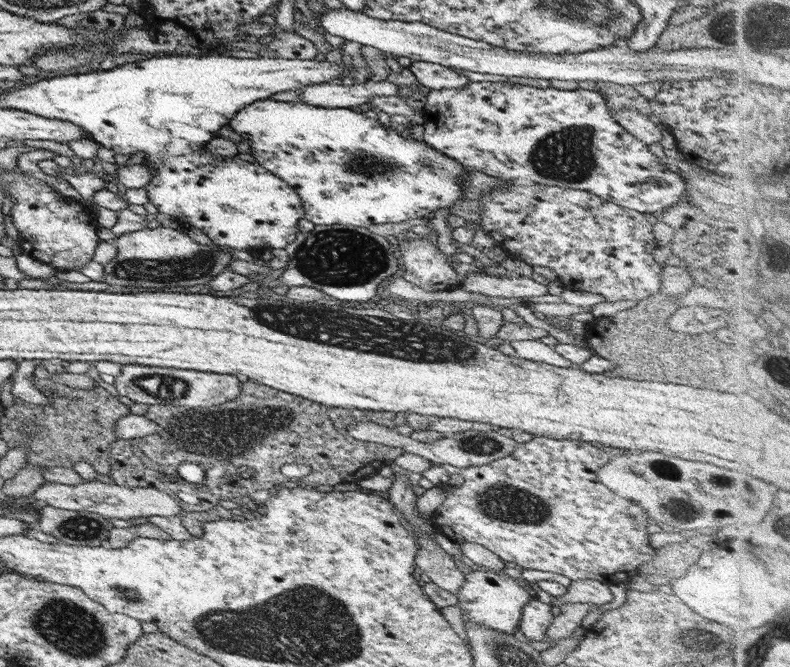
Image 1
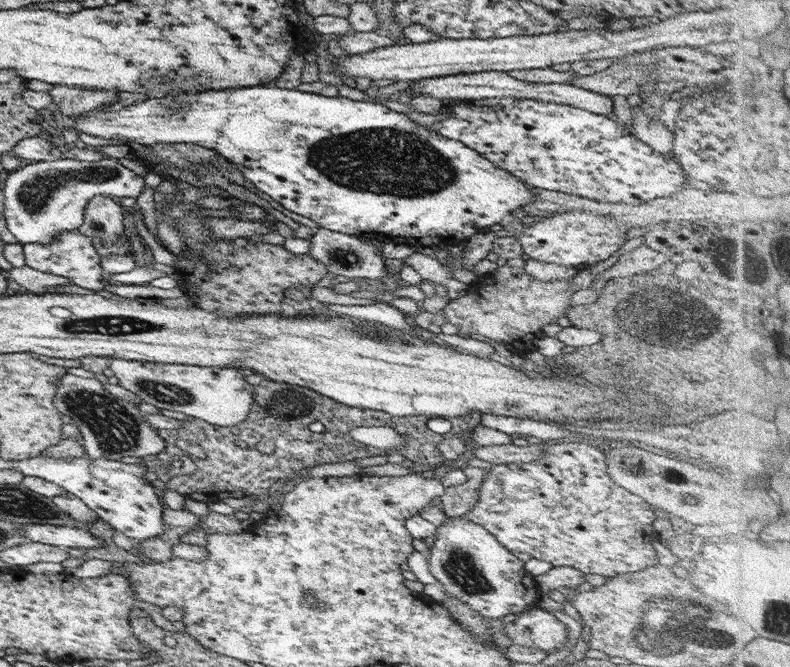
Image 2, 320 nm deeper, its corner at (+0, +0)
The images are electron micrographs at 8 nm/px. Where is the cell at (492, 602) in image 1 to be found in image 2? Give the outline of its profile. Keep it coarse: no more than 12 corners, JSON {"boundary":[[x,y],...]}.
{"boundary":[[445,517],[426,551],[442,592],[485,618],[537,605],[521,560]]}

